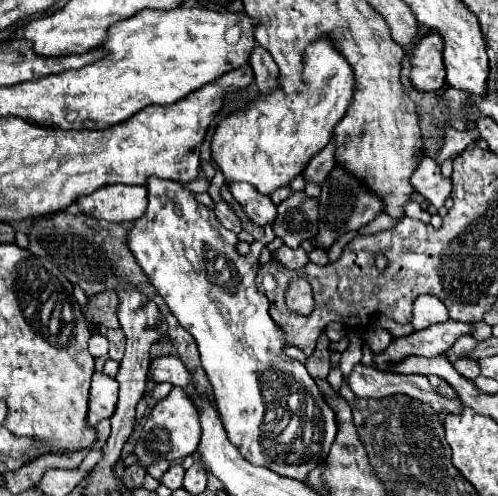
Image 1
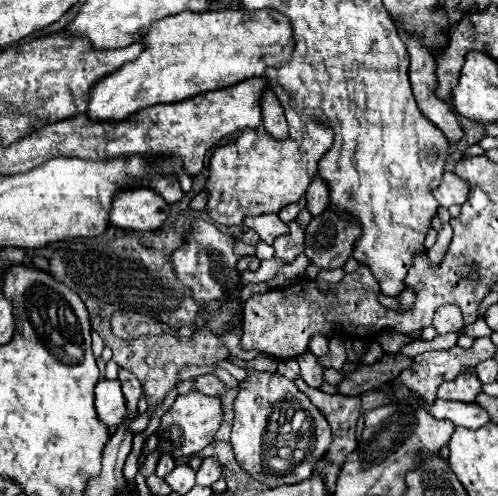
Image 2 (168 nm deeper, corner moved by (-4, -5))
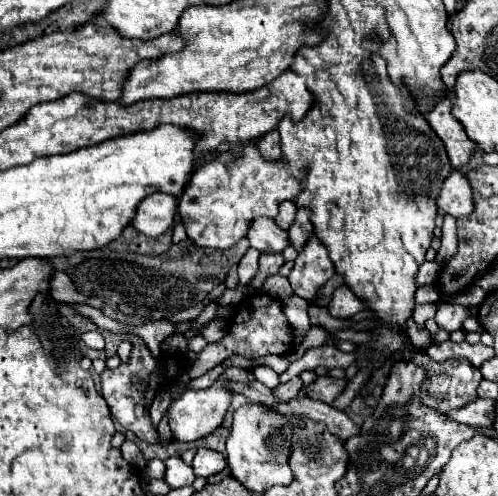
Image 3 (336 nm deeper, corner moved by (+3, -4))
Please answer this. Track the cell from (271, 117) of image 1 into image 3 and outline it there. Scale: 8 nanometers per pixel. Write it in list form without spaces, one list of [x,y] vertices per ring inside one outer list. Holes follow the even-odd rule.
[[[253,144],[233,146],[221,156],[203,164],[189,180],[181,200],[179,218],[189,240],[199,248],[227,250],[247,236],[251,222],[259,216],[277,218],[279,204],[293,200],[301,192],[301,182],[287,170],[285,162],[265,162]]]

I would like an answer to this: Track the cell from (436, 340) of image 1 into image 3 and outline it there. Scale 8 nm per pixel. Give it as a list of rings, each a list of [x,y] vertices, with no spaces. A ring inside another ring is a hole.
[[[321,376],[317,378],[313,384],[309,386],[303,386],[303,392],[313,398],[313,400],[321,400],[325,404],[331,404],[339,394],[341,390],[345,388],[345,380],[343,378],[329,378],[329,376]]]

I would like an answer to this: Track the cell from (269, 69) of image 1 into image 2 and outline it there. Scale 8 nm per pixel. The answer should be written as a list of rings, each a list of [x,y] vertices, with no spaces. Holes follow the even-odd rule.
[[[268,87],[264,91],[264,97],[262,97],[262,127],[266,131],[270,131],[272,137],[286,137],[288,135],[288,125],[286,125],[286,119],[284,119],[284,109],[280,105],[280,101],[276,99],[274,91]]]

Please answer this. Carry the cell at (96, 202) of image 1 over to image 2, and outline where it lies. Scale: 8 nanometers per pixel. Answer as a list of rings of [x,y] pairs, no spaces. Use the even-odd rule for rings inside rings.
[[[126,189],[120,191],[108,215],[108,223],[120,229],[134,229],[134,231],[148,231],[160,227],[170,213],[168,203],[154,195],[154,191],[144,189]]]

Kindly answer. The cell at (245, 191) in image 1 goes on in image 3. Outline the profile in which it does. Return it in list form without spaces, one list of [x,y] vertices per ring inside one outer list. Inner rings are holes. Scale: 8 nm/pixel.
[[[257,218],[253,220],[249,234],[247,234],[249,244],[259,250],[259,252],[267,252],[267,254],[275,254],[275,252],[283,252],[289,244],[289,236],[285,230],[281,230],[275,220],[271,218]]]

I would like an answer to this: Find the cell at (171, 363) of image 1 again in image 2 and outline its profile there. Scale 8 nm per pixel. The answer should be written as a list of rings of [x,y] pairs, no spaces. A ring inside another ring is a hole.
[[[210,373],[194,377],[192,381],[194,381],[194,391],[200,391],[204,395],[222,395],[224,393],[224,385]]]

